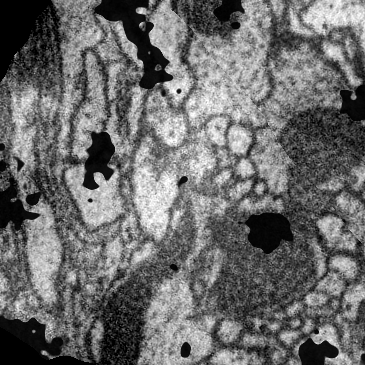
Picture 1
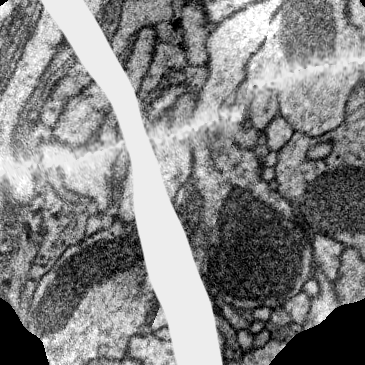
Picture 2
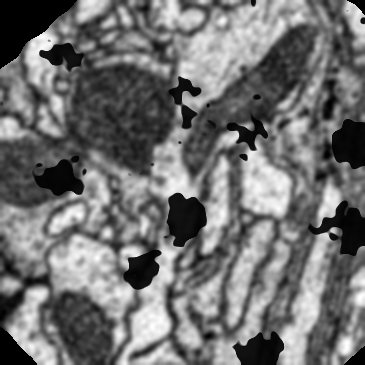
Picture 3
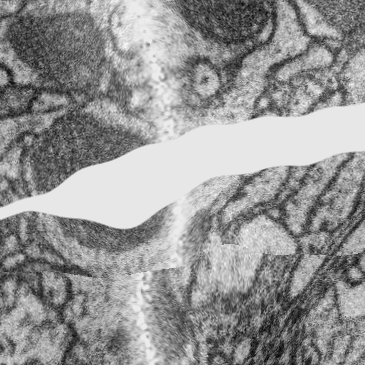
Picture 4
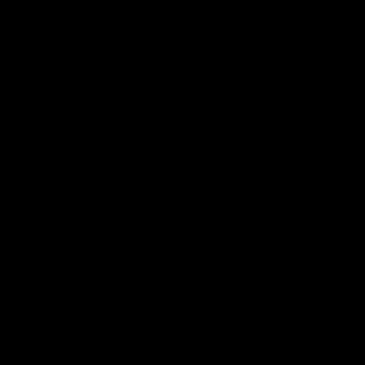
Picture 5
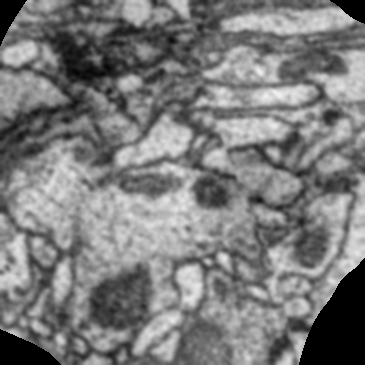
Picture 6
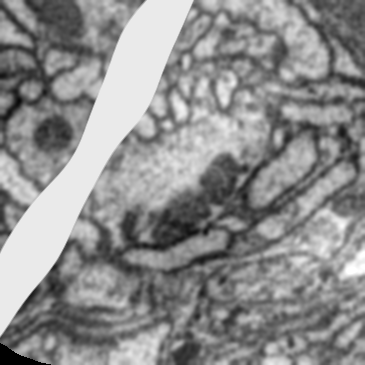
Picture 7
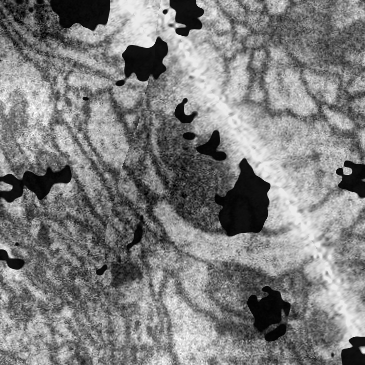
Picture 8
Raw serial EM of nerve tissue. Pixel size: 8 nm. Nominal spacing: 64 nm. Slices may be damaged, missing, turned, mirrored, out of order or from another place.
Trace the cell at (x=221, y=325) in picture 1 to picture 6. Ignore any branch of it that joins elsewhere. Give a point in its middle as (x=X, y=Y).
(x=43, y=252)

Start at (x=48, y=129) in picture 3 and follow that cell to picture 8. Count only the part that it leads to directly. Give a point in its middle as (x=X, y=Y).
(x=324, y=87)

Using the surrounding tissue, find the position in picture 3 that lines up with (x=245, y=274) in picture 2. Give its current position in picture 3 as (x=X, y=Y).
(x=135, y=89)

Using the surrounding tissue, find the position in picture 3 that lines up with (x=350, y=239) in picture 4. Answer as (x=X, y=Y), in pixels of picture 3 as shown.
(x=308, y=255)

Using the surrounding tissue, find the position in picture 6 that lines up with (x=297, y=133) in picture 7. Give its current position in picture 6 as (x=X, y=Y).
(x=296, y=152)

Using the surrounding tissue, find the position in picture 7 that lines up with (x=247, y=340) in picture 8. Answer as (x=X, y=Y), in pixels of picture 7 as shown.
(x=81, y=331)

